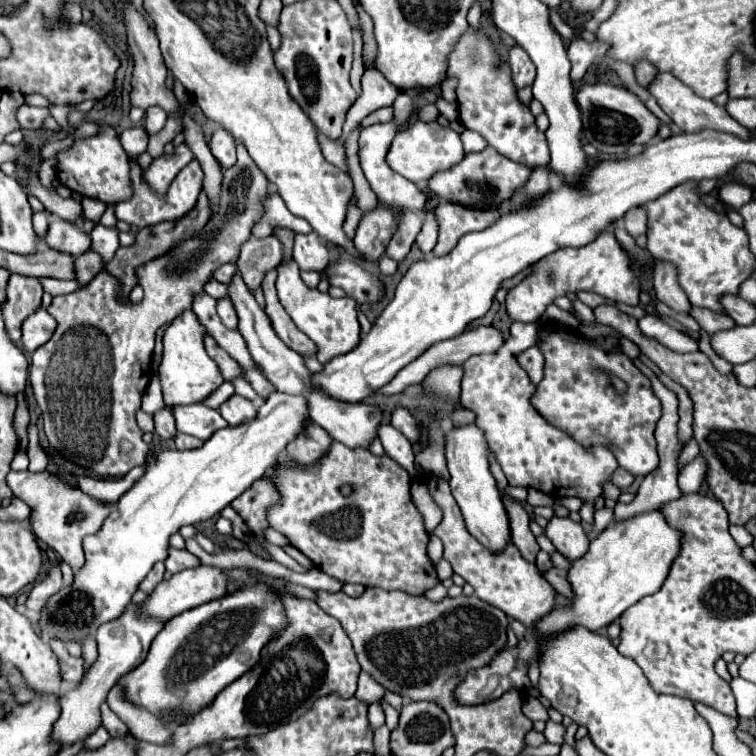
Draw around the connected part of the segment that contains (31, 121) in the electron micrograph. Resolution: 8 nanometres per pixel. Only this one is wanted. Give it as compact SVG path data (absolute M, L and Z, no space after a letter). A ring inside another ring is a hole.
M23 105L23 107L17 111L17 121L21 123L21 129L41 129L47 117L51 117L49 107Z

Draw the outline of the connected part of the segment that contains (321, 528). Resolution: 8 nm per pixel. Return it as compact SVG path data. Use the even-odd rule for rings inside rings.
M335 441L335 443L331 445L329 453L327 453L319 463L315 463L315 465L309 465L309 467L301 467L301 465L279 467L279 469L269 469L265 475L271 475L271 477L273 477L277 489L279 489L279 493L281 493L281 497L283 497L279 505L275 505L275 507L269 509L269 523L271 523L271 527L277 529L279 533L283 533L283 535L291 541L293 547L297 547L305 557L309 557L309 559L315 563L317 569L321 569L321 571L325 571L327 575L339 579L341 583L345 583L345 581L347 581L347 583L361 583L361 585L365 585L365 587L381 587L381 589L387 589L387 591L391 591L391 589L401 589L401 591L411 593L411 595L423 595L427 589L431 589L433 585L439 583L437 573L435 573L435 567L433 567L431 559L427 557L429 535L427 535L425 525L423 525L423 515L419 513L419 509L417 509L417 507L413 505L413 501L411 501L411 493L409 493L409 489L411 489L411 477L409 477L409 473L407 473L397 461L393 461L391 457L377 457L377 455L373 455L369 449L349 449L349 447L345 447L343 443L337 443L337 441ZM345 483L353 485L353 489L355 489L353 495L349 495L349 497L343 497L343 495L339 493L341 485L345 485Z

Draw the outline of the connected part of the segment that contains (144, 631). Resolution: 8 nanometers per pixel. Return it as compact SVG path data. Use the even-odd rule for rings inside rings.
M131 605L119 619L99 627L99 631L95 635L97 647L99 647L99 655L97 655L95 663L87 669L87 673L83 675L79 685L59 699L61 715L55 721L53 733L51 733L51 739L55 743L65 747L65 745L73 745L77 741L83 741L87 735L95 733L95 729L101 725L101 703L105 703L107 691L115 685L115 681L121 675L129 673L131 669L135 669L137 665L143 663L153 637L161 629L163 629L163 621L147 619L147 617L139 615L135 611L135 605Z

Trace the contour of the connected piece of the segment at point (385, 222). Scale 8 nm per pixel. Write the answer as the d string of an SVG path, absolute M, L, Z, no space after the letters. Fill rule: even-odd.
M379 205L363 217L353 239L355 251L363 261L377 261L385 253L385 247L395 233L395 223L397 213L387 205Z

